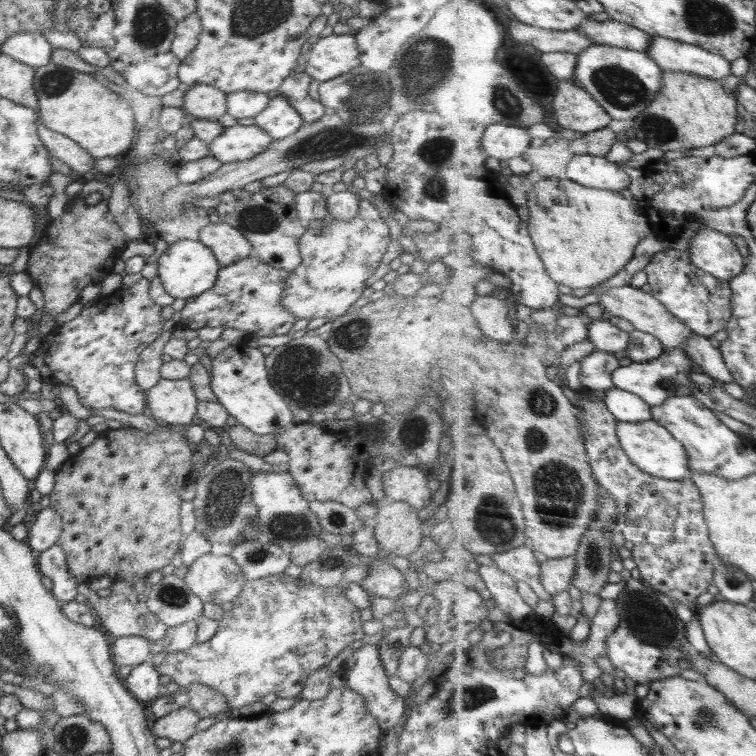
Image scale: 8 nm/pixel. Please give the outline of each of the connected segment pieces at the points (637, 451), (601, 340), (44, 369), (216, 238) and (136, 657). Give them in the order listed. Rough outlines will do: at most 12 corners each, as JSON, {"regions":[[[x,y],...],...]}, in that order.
{"regions":[[[659,421],[619,424],[644,472],[688,479],[692,458]],[[611,320],[589,326],[597,350],[620,352],[630,346],[631,332]],[[150,280],[42,336],[29,364],[86,409],[147,413],[134,365],[171,321]],[[208,223],[198,241],[221,267],[248,258],[253,246],[238,228]],[[141,636],[111,638],[117,667],[152,658],[151,641]]]}

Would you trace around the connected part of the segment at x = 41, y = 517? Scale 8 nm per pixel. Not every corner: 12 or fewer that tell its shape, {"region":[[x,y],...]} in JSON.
{"region":[[50,506],[27,526],[27,544],[36,552],[56,545],[61,516]]}

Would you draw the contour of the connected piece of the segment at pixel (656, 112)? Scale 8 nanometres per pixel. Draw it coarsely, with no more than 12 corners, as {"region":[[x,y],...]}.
{"region":[[668,70],[633,120],[661,150],[735,135],[742,77]]}

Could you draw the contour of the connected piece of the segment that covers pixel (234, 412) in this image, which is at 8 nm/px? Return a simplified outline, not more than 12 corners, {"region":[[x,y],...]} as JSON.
{"region":[[247,340],[212,358],[216,401],[258,435],[294,423]]}

